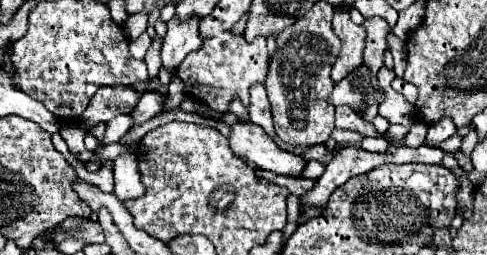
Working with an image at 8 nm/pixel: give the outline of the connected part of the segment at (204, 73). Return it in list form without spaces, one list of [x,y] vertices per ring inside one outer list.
[[[230,31],[212,39],[206,39],[198,51],[192,51],[176,69],[176,75],[186,85],[186,95],[210,105],[218,113],[228,111],[228,103],[238,95],[248,105],[248,89],[252,83],[264,81],[268,73],[266,39],[254,39],[246,43],[244,37],[234,37]]]

